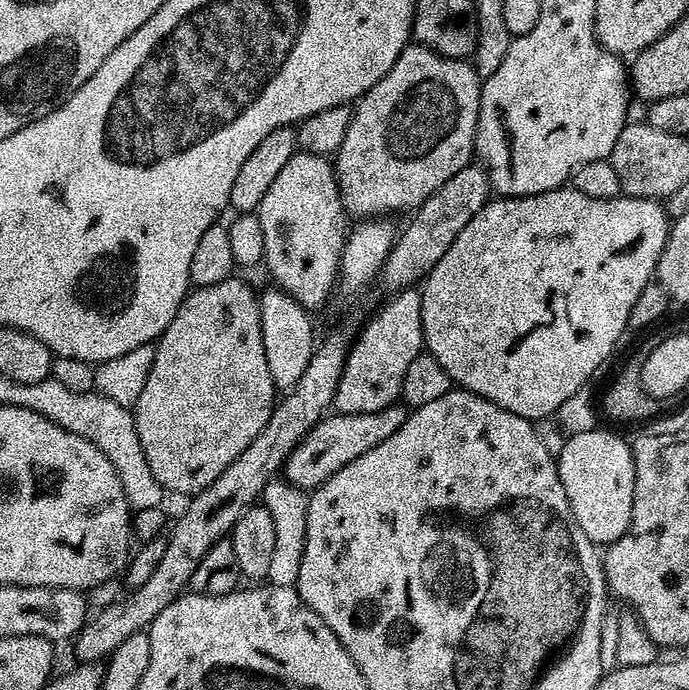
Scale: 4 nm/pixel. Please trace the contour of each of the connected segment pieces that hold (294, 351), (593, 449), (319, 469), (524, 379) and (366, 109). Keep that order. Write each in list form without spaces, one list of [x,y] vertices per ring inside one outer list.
[[[269,286],[265,292],[258,296],[260,302],[260,321],[262,322],[262,346],[266,350],[266,362],[270,366],[272,385],[278,390],[291,390],[295,388],[298,378],[302,378],[306,366],[310,363],[312,352],[318,343],[317,333],[312,333],[312,320],[308,317],[309,309],[299,304],[293,296],[286,294],[284,289]]]
[[[603,427],[582,434],[571,434],[564,441],[564,449],[558,457],[562,490],[570,502],[570,510],[582,526],[582,534],[590,538],[597,546],[607,546],[618,538],[629,535],[632,526],[632,507],[634,506],[634,478],[636,467],[632,457],[632,445],[626,439],[615,436],[612,432],[603,432]]]
[[[397,402],[382,410],[374,410],[370,414],[339,414],[325,415],[302,438],[298,447],[289,454],[282,469],[288,483],[296,488],[315,490],[325,484],[342,466],[354,462],[354,458],[362,458],[366,450],[374,450],[374,446],[386,442],[390,434],[398,434],[398,426],[406,422],[409,409]]]
[[[565,186],[543,192],[537,196],[506,196],[489,199],[488,203],[466,222],[462,234],[450,242],[450,250],[438,258],[438,262],[429,270],[419,289],[422,302],[422,330],[424,331],[425,349],[438,362],[442,362],[442,370],[450,374],[453,385],[463,391],[472,392],[475,396],[494,402],[499,408],[510,410],[510,414],[518,414],[531,420],[547,420],[555,417],[557,410],[579,388],[589,383],[588,379],[608,360],[608,355],[616,348],[623,332],[629,331],[628,319],[634,302],[638,302],[638,294],[648,284],[653,283],[656,267],[660,261],[662,250],[668,241],[670,227],[669,213],[659,200],[643,200],[633,196],[618,195],[609,200],[602,198],[586,198],[578,189]]]
[[[409,43],[398,62],[390,66],[386,78],[355,101],[350,126],[342,146],[334,154],[334,175],[340,181],[340,203],[343,211],[359,218],[384,218],[388,212],[411,213],[419,208],[446,178],[469,167],[474,156],[476,123],[480,109],[481,77],[467,59],[440,56],[423,44]]]

